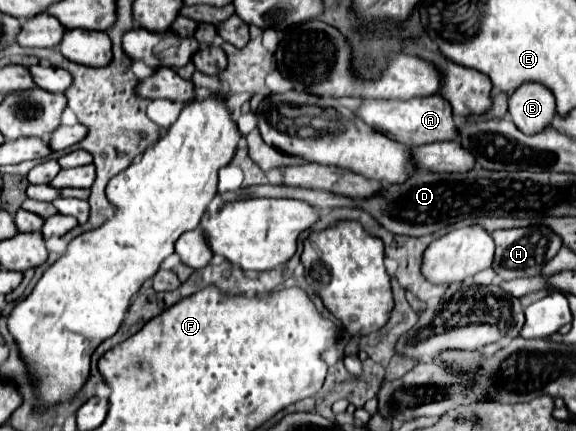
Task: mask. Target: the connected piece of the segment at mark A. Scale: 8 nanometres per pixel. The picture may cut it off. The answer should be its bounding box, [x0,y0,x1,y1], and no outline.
[357,95,459,147]

